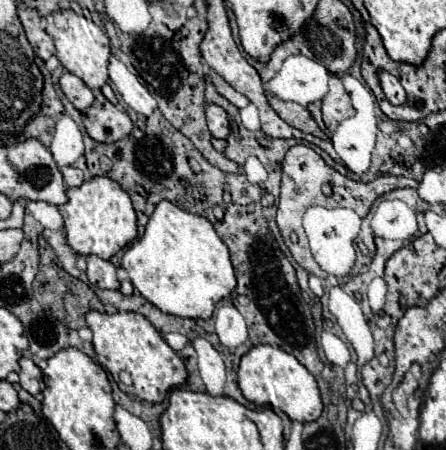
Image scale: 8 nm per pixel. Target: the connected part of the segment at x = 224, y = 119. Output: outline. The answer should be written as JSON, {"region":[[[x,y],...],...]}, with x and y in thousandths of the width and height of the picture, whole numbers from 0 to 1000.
{"region":[[[466,233],[462,238],[462,264],[466,264],[466,287],[480,304],[507,309],[516,300],[516,273],[511,273],[511,251],[489,238],[489,233]]]}

